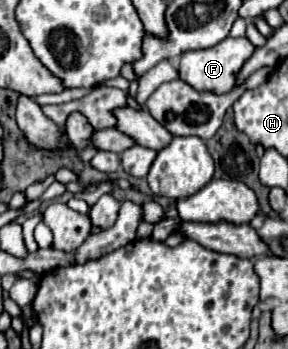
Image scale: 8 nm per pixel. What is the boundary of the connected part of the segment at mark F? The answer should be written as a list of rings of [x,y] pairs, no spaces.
[[[226,37],[222,43],[218,43],[218,47],[182,53],[180,65],[178,65],[178,77],[184,83],[192,85],[196,91],[210,91],[214,95],[222,95],[234,87],[234,75],[238,73],[238,67],[242,67],[242,63],[252,53],[254,53],[254,45],[246,37],[240,37],[240,39]]]

